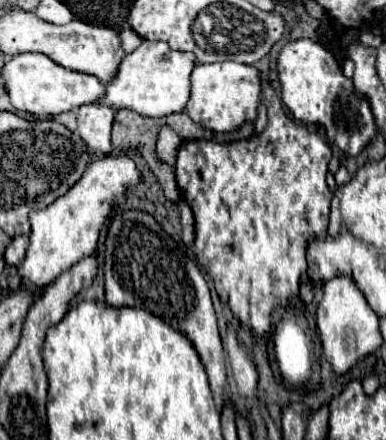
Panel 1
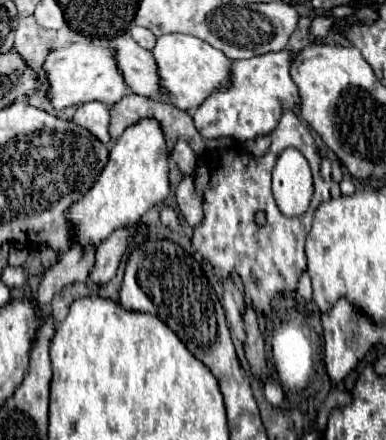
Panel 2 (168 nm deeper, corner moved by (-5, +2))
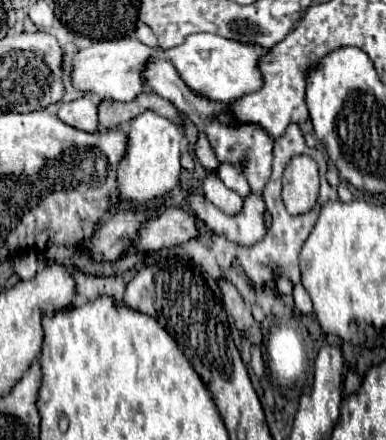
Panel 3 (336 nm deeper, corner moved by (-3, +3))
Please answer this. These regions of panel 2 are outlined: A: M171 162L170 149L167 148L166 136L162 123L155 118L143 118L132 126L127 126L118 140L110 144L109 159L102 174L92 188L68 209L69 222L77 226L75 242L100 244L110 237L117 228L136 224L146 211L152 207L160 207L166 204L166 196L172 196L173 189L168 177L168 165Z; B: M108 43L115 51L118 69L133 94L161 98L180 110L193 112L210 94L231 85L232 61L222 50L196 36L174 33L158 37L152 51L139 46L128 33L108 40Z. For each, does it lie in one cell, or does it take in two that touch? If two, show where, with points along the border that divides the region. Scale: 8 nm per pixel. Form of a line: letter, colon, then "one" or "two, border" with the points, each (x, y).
A: one
B: two, border (152, 51), (161, 87), (166, 93), (166, 99)

